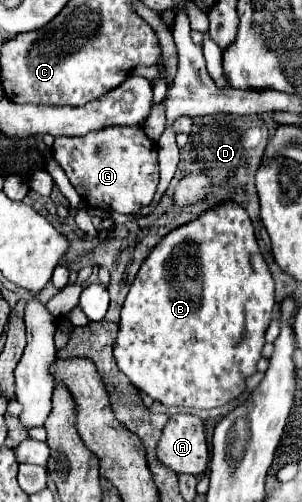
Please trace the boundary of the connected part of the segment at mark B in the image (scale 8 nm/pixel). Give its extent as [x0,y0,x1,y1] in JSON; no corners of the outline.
[115,201,275,409]

